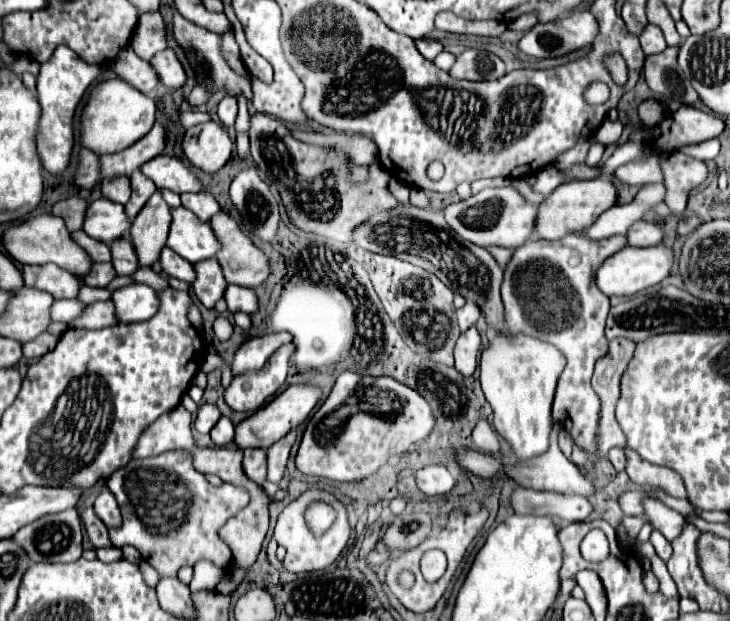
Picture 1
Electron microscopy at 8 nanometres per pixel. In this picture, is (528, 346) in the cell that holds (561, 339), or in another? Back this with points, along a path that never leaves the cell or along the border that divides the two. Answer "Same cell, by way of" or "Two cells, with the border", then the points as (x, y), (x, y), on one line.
Two cells, with the border (506, 331), (509, 334), (526, 334), (542, 341), (547, 341), (556, 347), (566, 358), (565, 367), (559, 376), (555, 390), (552, 405), (553, 421)

